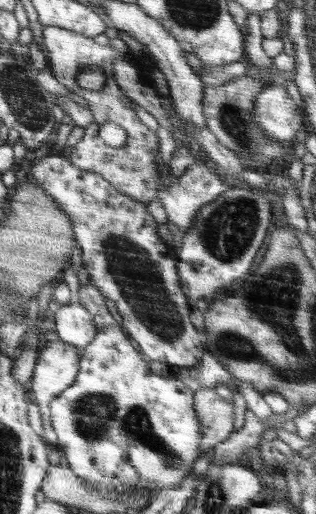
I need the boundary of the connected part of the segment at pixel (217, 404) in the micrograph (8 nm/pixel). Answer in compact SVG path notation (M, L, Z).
M201 388L194 394L194 410L201 422L199 457L207 448L223 442L234 430L233 406L217 396L213 388Z

